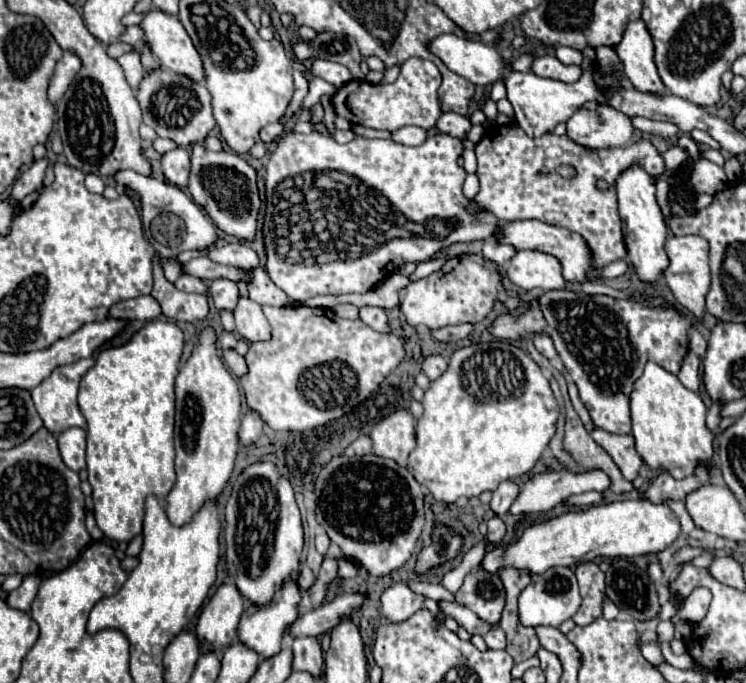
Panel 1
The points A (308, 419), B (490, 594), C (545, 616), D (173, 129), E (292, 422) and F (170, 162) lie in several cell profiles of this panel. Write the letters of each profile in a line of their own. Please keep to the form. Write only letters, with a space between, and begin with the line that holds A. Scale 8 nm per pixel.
A E
B
C
D
F

